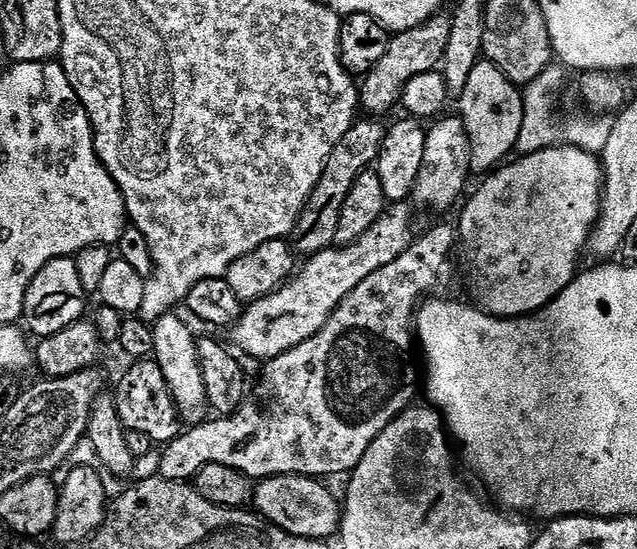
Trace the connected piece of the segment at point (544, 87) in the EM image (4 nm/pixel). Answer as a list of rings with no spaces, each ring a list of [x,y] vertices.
[[[551,66],[535,78],[535,82],[524,85],[523,88],[523,126],[519,130],[516,151],[526,156],[544,148],[555,148],[558,144],[570,144],[579,150],[587,150],[594,154],[604,152],[607,138],[611,138],[613,120],[601,114],[590,115],[590,120],[577,120],[574,124],[560,124],[553,117],[553,99],[557,91],[565,84],[566,73],[560,67]]]

